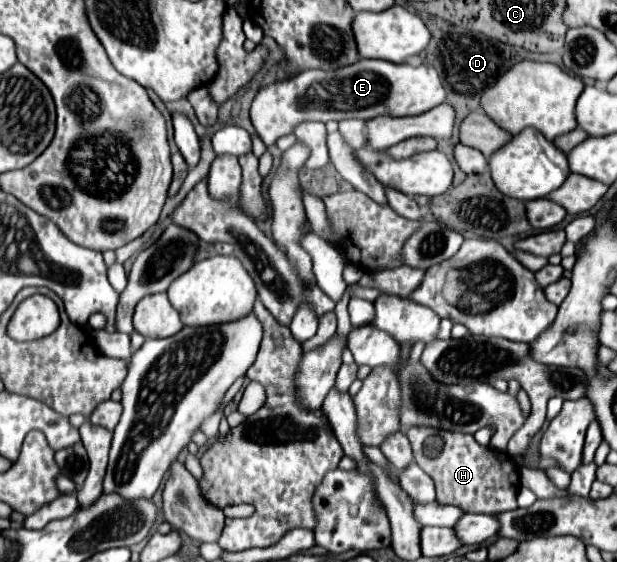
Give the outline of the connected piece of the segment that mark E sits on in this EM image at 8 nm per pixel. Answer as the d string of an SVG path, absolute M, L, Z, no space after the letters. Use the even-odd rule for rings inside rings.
M359 59L355 65L337 71L311 69L259 89L251 105L251 121L264 144L273 147L280 137L291 133L301 121L313 119L327 123L329 119L373 119L379 115L407 117L421 115L443 101L445 89L433 67L413 67L407 63L397 65L383 59Z

